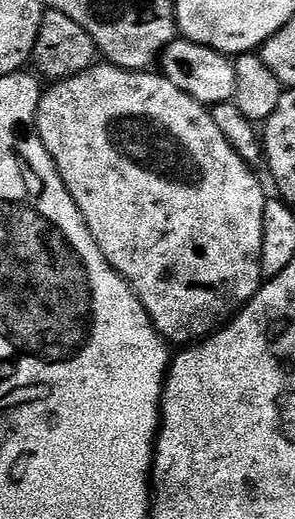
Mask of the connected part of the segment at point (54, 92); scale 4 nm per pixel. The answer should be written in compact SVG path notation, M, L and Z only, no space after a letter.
M96 63L84 73L54 82L50 88L48 93L46 90L39 98L34 132L39 134L41 143L45 143L45 151L49 151L73 203L77 203L101 255L105 255L107 262L123 276L123 280L139 296L139 302L151 316L155 330L164 341L168 343L176 341L179 347L187 347L216 332L261 288L259 256L263 234L263 212L269 197L268 194L263 194L258 179L251 174L252 166L237 155L235 148L227 142L227 136L223 134L221 127L213 123L208 106L185 95L181 87L173 87L173 83L163 76L162 72L118 69L110 63Z

